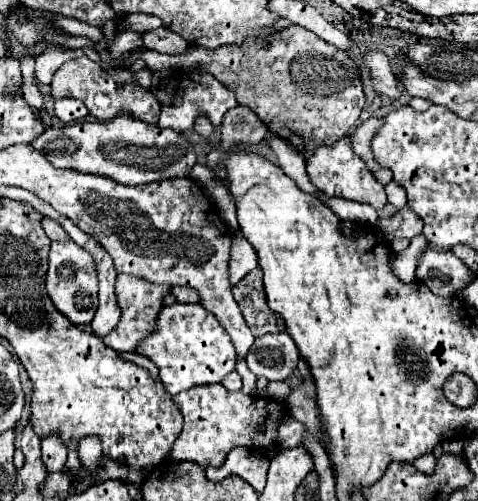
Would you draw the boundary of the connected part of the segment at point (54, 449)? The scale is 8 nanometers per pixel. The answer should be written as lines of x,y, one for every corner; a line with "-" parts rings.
57,437
43,439
41,441
41,449
43,449
43,461
45,461
49,471
61,471
65,467
67,449
65,449
65,445
59,443

